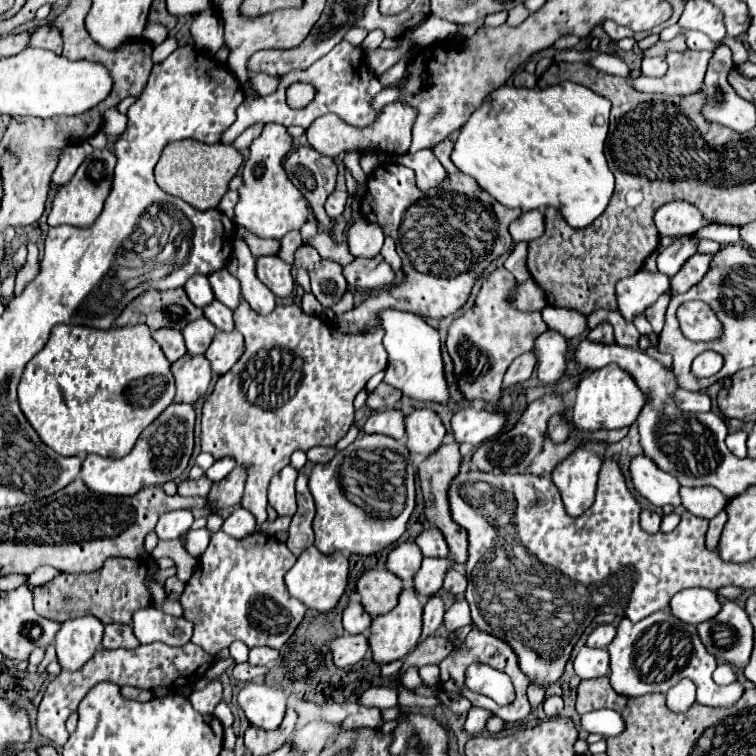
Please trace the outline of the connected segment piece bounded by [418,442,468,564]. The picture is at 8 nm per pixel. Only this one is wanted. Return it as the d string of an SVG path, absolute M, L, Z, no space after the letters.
M450 442L446 446L440 446L432 456L428 456L420 466L418 466L418 478L420 478L420 486L422 486L422 494L424 494L424 504L426 504L426 518L430 524L434 524L446 538L450 552L452 552L452 560L464 564L468 558L468 542L466 542L466 530L462 526L458 526L456 522L452 522L450 510L448 510L448 486L452 484L452 480L458 476L458 468L460 468L460 454L458 454L458 442Z

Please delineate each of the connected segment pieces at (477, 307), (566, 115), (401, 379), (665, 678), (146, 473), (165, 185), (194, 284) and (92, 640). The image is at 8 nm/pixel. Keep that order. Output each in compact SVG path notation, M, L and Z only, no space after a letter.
M496 268L484 278L472 308L450 324L446 348L454 362L454 372L462 394L468 400L496 402L502 390L502 376L512 360L532 348L534 338L546 330L540 312L520 312L508 304L508 292L514 288L514 278L506 268Z
M574 82L544 90L504 84L462 126L452 160L502 206L520 210L554 206L568 226L584 228L604 212L614 190L614 174L604 154L608 126L596 126L598 114L608 120L610 102Z
M380 310L378 324L384 330L384 350L388 352L388 366L384 382L398 388L404 396L448 406L450 390L444 376L444 362L440 356L440 334L422 316L402 310Z
M654 612L640 622L630 622L622 618L618 634L608 646L610 652L610 684L622 696L642 696L648 692L668 692L682 678L690 678L698 688L698 702L704 706L732 706L744 688L742 686L718 686L712 680L716 668L716 658L708 654L696 626L688 626L666 612Z
M172 404L144 434L138 438L134 450L124 458L104 458L104 456L86 456L80 478L84 484L98 492L110 496L132 496L138 494L144 486L162 486L168 480L176 480L188 466L194 448L194 406L192 404Z
M180 140L180 142L172 142L164 148L164 152L154 168L154 176L156 176L156 184L164 192L168 192L176 198L182 198L184 202L188 202L190 206L194 206L198 210L206 210L206 208L218 206L220 198L228 190L230 178L238 172L242 162L244 162L242 154L238 150L234 150L232 146L204 144L204 142L196 142L196 140Z
M198 274L198 276L192 276L192 278L184 284L184 290L186 290L188 298L190 298L196 306L200 306L200 308L208 306L208 304L214 300L212 288L210 288L206 276L200 276L200 274Z
M94 616L66 620L54 638L56 656L62 670L80 670L80 666L84 666L84 662L88 662L98 650L102 630L104 624Z

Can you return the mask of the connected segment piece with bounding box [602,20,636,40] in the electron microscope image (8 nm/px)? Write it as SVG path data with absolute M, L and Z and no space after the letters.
M604 22L602 24L602 28L606 30L606 34L612 38L612 40L618 40L618 38L624 38L624 36L632 36L632 38L636 38L636 34L634 32L628 32L624 26L618 26L618 24L614 24L614 22Z

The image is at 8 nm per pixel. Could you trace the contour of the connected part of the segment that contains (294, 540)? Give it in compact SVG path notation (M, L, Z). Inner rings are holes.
M298 474L296 498L298 498L298 512L292 518L286 546L294 556L300 556L306 548L310 548L314 544L314 532L312 532L314 500L308 492L308 476L306 474Z

